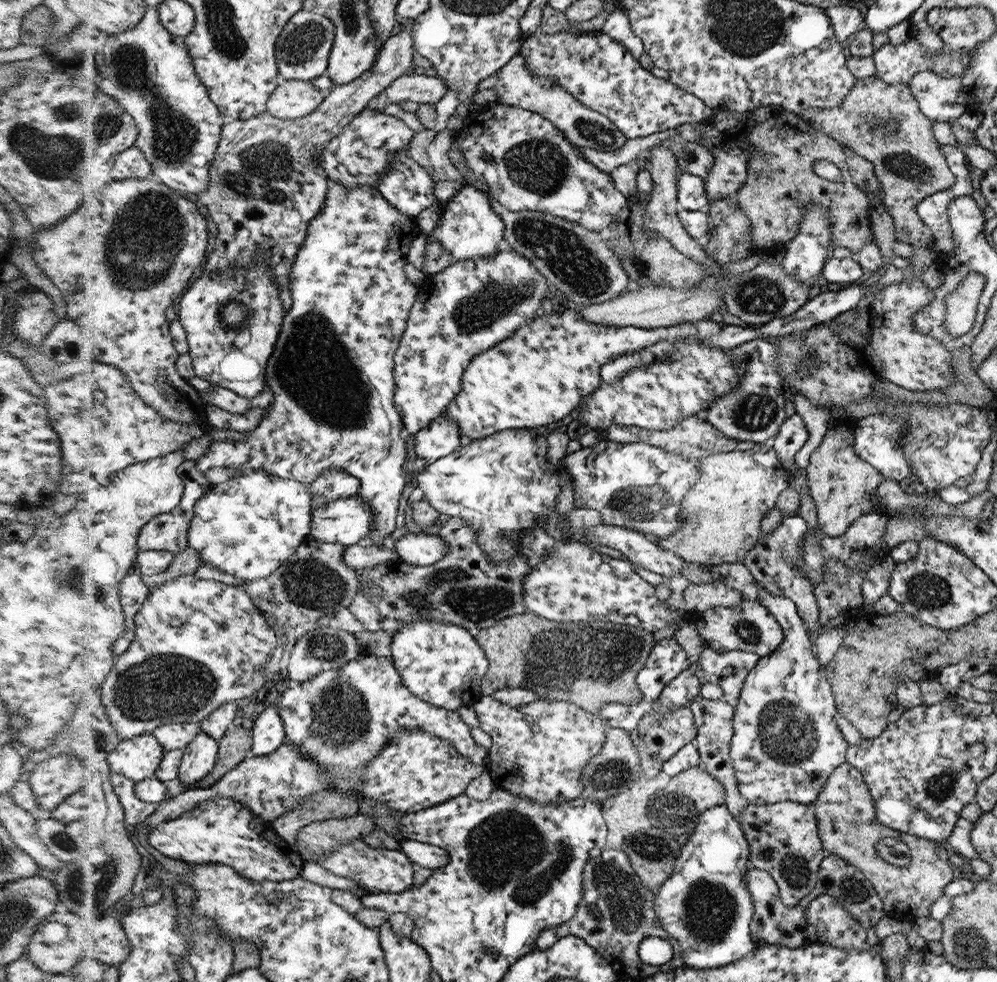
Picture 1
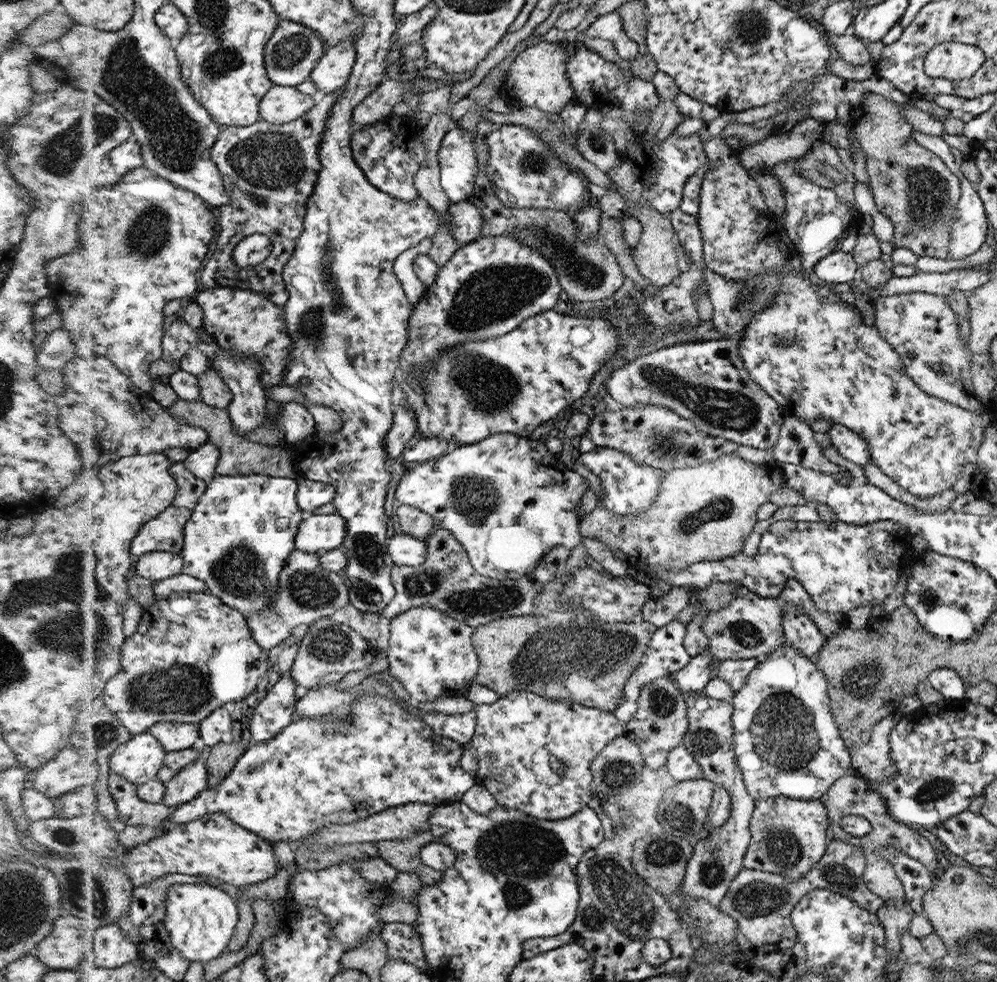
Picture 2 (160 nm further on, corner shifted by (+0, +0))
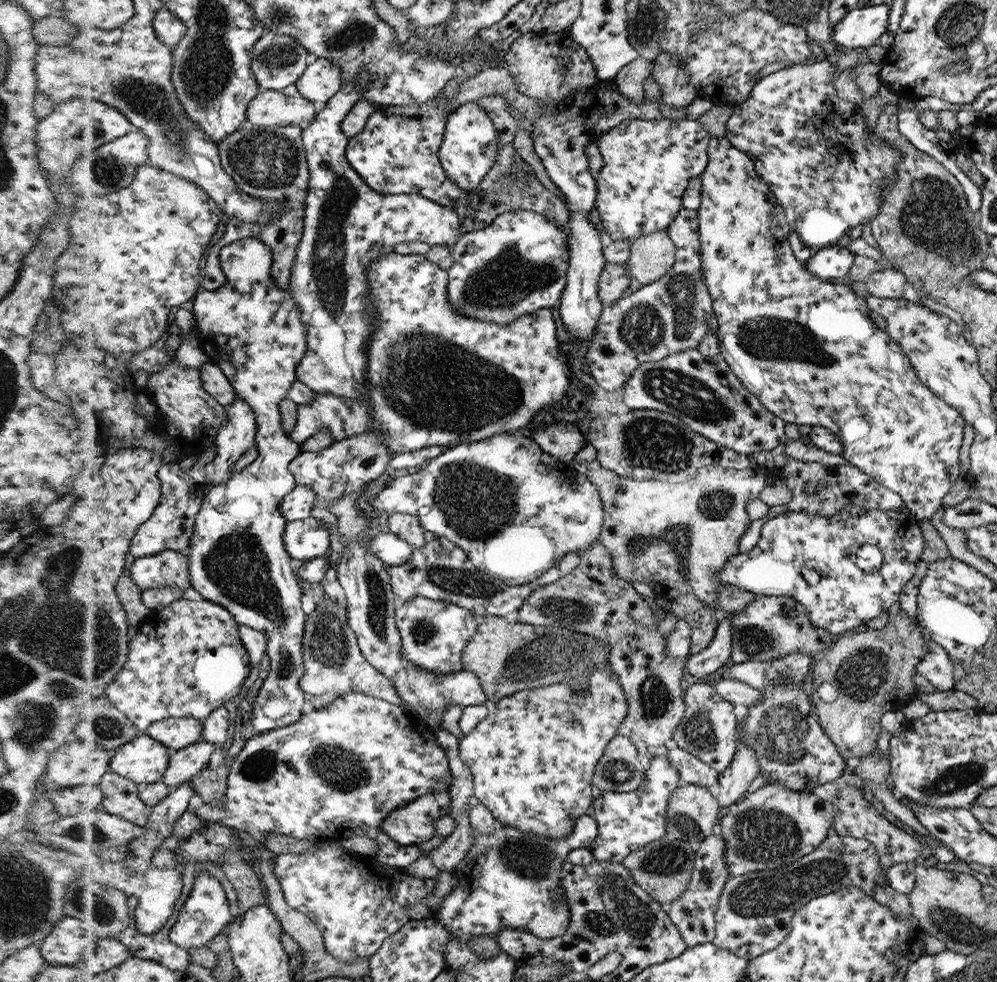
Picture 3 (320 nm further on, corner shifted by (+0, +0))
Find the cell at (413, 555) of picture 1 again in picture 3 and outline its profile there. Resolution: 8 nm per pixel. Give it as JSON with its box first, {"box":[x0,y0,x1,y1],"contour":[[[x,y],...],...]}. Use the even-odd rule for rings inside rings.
{"box":[371,530,413,566],"contour":[[[384,530],[378,533],[374,540],[371,541],[371,549],[372,552],[376,553],[376,556],[379,556],[380,560],[386,561],[387,566],[400,566],[411,559],[413,547],[394,533]]]}

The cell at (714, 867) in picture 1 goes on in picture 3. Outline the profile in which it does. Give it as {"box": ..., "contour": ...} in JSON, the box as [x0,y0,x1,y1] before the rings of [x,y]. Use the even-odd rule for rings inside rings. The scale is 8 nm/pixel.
{"box":[715,728,761,811],"contour":[[[740,728],[737,730],[738,752],[730,768],[719,775],[719,786],[715,796],[718,797],[719,806],[722,811],[735,805],[740,800],[752,780],[756,778],[761,770],[756,752],[752,752],[750,746],[739,740]]]}

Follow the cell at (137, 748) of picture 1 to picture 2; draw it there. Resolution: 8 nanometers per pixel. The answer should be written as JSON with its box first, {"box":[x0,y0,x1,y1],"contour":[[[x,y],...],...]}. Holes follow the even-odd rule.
{"box":[111,732,168,785],"contour":[[[151,732],[142,733],[114,753],[111,771],[137,785],[152,782],[164,768],[168,755],[157,736]]]}

